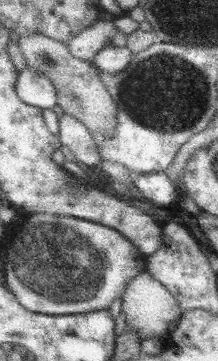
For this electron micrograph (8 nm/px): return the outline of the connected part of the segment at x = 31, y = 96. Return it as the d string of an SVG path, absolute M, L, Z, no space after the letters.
M30 66L20 71L18 95L27 104L43 110L56 109L58 106L57 87L48 76L38 70L33 70Z

